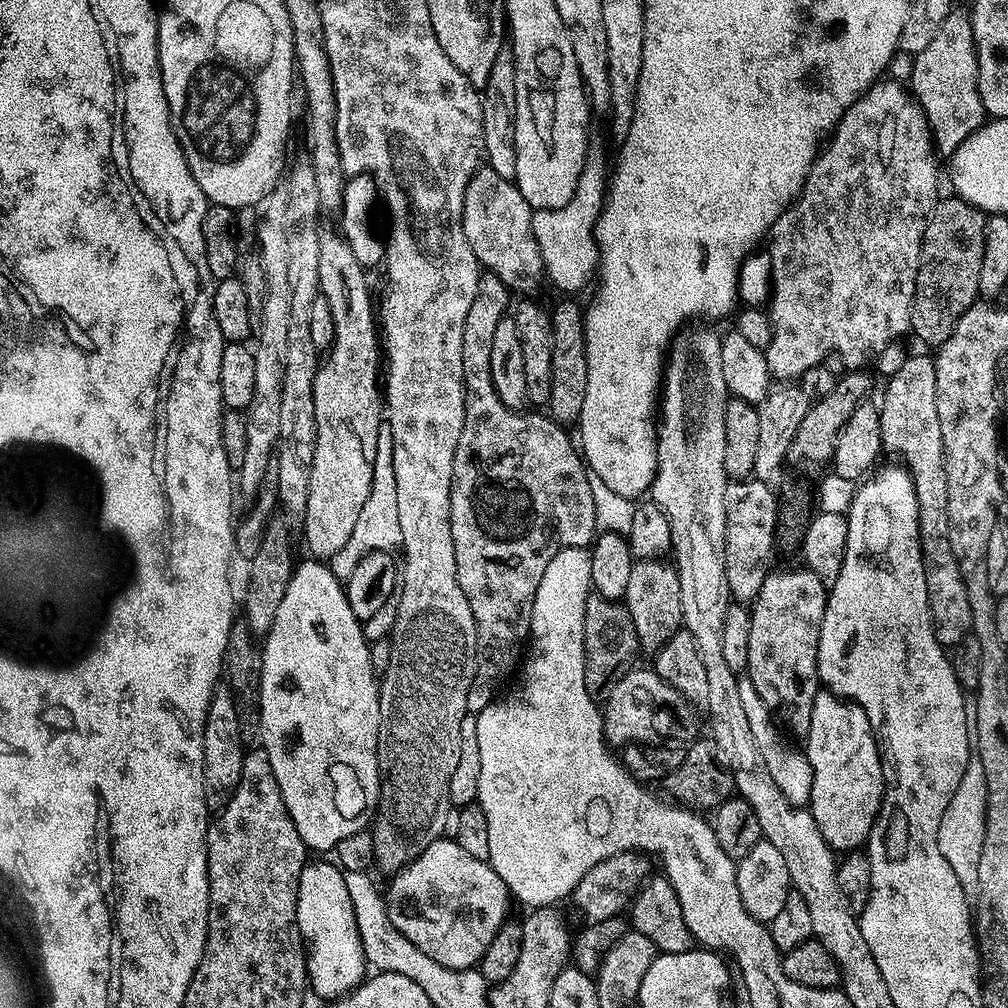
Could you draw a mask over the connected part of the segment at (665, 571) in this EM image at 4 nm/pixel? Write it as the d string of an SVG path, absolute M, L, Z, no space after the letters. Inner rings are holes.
M660 558L637 559L630 570L630 582L622 601L630 610L630 618L634 618L641 649L648 654L657 652L682 628L682 590L678 586L678 574L671 563L664 562Z

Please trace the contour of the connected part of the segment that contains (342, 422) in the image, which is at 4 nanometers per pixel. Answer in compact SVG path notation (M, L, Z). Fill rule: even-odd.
M321 231L318 242L320 295L330 302L334 338L314 374L316 441L310 470L310 498L306 498L302 525L307 555L321 562L331 561L332 556L346 546L374 482L374 458L378 450L378 430L382 426L382 370L377 364L382 346L378 341L374 292L372 296L367 275L339 231Z

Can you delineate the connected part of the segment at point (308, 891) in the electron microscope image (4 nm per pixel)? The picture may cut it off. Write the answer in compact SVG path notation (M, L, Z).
M305 863L298 878L296 921L300 937L304 939L311 991L318 993L325 1002L338 1000L354 991L365 979L366 961L358 922L354 922L354 906L350 906L350 894L339 864Z

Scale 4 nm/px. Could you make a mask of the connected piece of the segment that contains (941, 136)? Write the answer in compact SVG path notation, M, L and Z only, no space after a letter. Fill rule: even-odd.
M953 10L946 14L946 18L938 26L938 34L926 45L926 50L915 53L913 74L910 77L910 91L916 98L924 117L928 120L928 129L932 132L932 139L936 151L941 157L951 157L956 149L972 132L978 131L985 123L986 113L982 106L982 98L978 94L978 58L974 46L974 30L972 18L967 11Z

